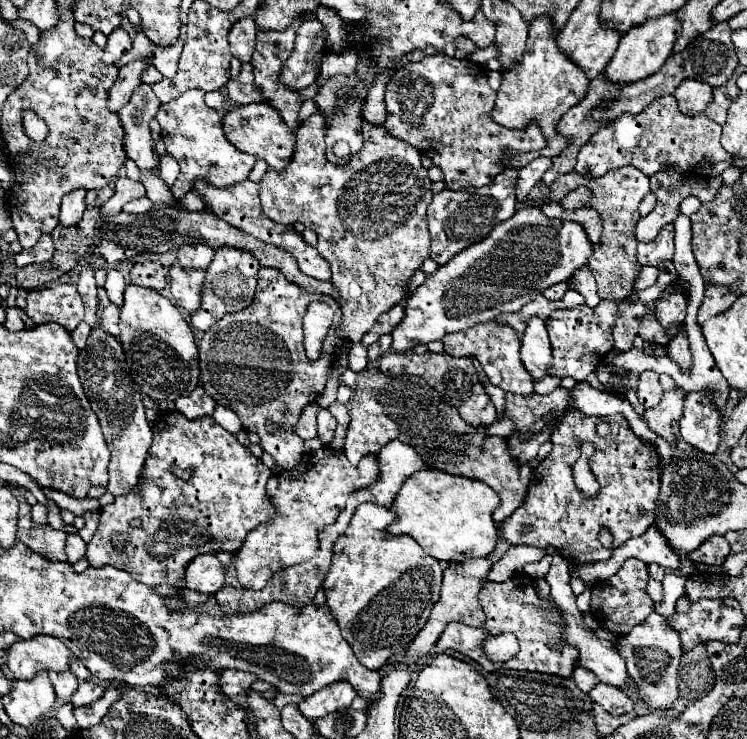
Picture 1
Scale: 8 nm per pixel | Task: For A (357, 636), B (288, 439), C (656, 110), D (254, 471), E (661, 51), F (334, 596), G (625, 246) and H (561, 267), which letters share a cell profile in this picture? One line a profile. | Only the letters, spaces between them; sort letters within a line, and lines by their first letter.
A F
B
C
D
E
G
H

